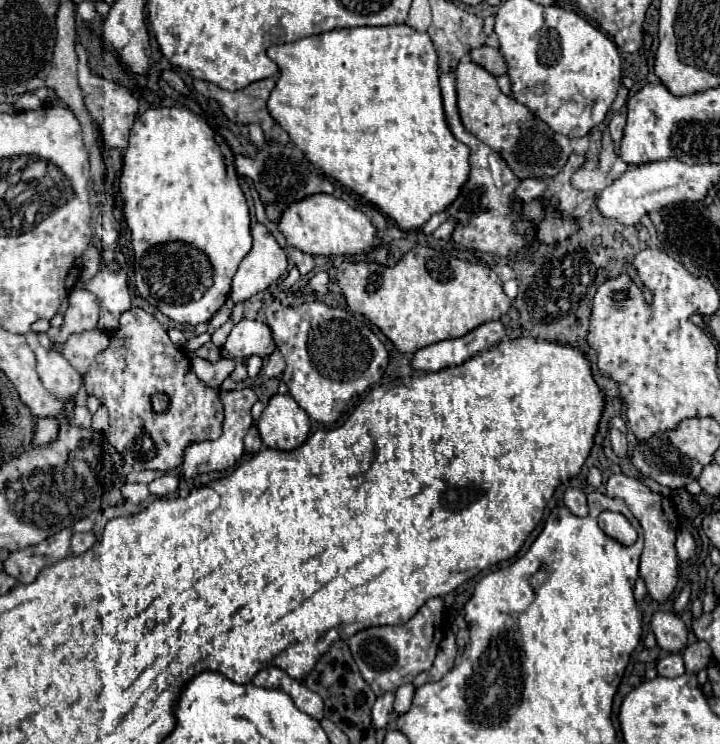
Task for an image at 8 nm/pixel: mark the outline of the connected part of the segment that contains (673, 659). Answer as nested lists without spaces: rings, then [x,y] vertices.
[[[671,653],[671,655],[663,655],[659,661],[657,661],[657,673],[661,677],[679,677],[685,673],[685,667],[683,667],[683,657],[681,653]]]

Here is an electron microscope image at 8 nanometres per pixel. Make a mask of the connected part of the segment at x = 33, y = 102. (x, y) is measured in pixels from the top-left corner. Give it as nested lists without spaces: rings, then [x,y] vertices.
[[[27,92],[23,97],[17,99],[15,109],[17,109],[17,111],[31,111],[31,109],[39,109],[41,105],[43,105],[43,103],[41,103],[33,93]]]

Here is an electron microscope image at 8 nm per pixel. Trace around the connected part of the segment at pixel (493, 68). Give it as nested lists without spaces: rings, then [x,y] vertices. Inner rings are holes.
[[[483,45],[483,47],[473,49],[473,51],[471,51],[471,61],[475,61],[475,63],[481,65],[481,67],[485,67],[485,69],[487,69],[491,75],[495,75],[495,77],[507,73],[505,59],[501,57],[501,51],[495,49],[495,47]]]

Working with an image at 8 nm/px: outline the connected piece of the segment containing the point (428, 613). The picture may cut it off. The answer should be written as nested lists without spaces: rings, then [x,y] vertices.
[[[439,597],[429,599],[405,625],[383,625],[383,627],[369,627],[363,629],[359,633],[355,633],[353,637],[349,637],[349,649],[353,653],[353,659],[361,671],[361,677],[371,685],[371,689],[375,691],[375,695],[381,693],[395,693],[397,687],[411,683],[411,679],[415,675],[419,675],[421,671],[431,669],[439,641],[441,641],[441,617],[443,617],[443,601]]]

